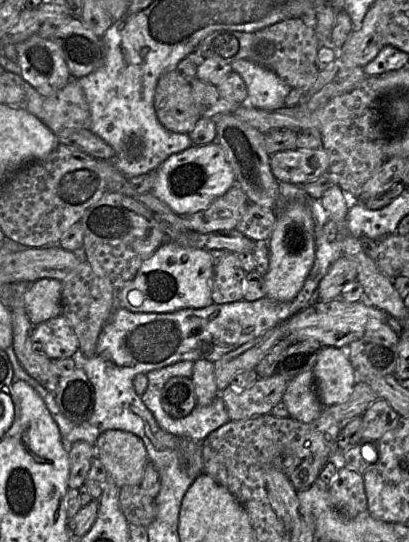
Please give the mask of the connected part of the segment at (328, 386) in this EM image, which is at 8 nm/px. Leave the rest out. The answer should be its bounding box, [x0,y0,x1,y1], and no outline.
[312,347,359,407]

